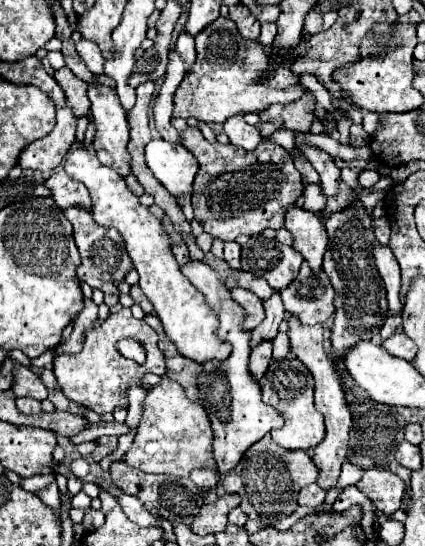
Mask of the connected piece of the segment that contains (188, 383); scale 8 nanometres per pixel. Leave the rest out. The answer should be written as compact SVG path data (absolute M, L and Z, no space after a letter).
M146 315L144 321L146 321L146 323L158 333L158 337L160 337L160 339L158 339L158 347L160 347L160 351L162 351L164 357L166 357L166 367L168 367L166 375L168 375L170 379L174 379L176 383L180 383L190 399L198 399L196 375L198 375L200 369L202 369L200 363L190 361L190 359L186 359L186 357L182 357L182 355L178 353L178 349L172 345L172 341L164 335L162 323L160 323L160 319L158 319L156 315Z

